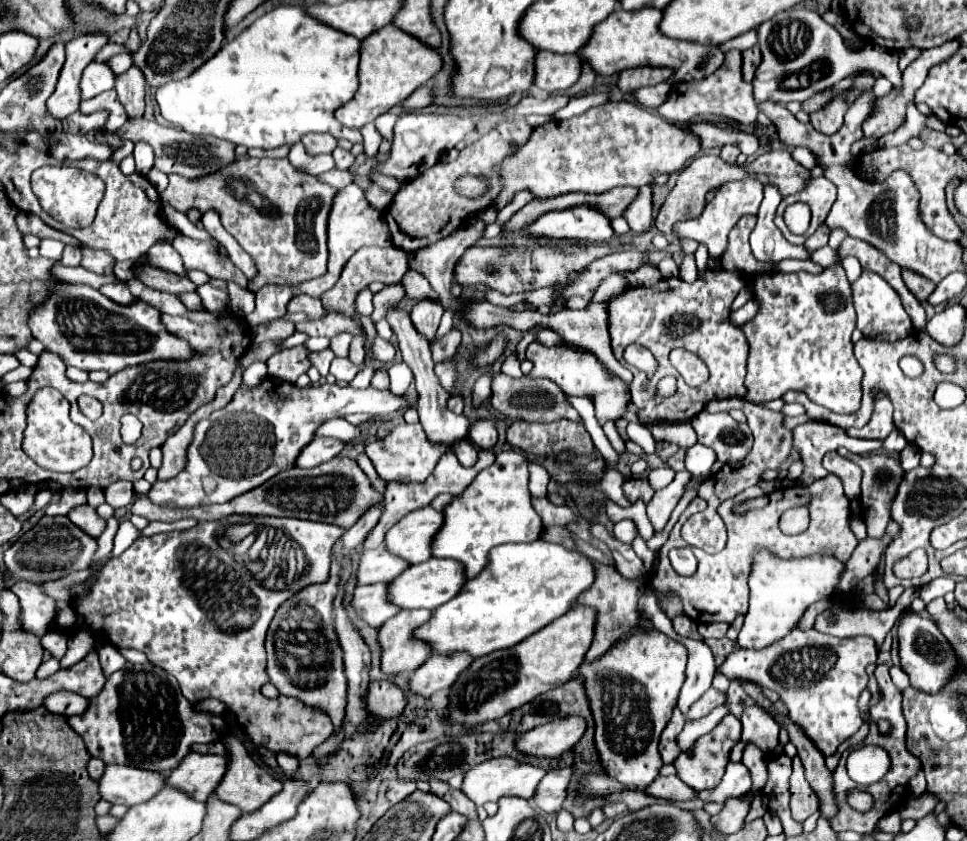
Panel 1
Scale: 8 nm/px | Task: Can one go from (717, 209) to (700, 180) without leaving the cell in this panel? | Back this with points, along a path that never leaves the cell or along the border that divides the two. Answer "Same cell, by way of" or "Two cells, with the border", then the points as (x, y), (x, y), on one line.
Two cells, with the border (670, 236), (673, 233), (674, 225), (678, 225), (680, 222), (687, 222), (689, 219), (699, 218), (699, 215), (703, 214), (708, 204)

